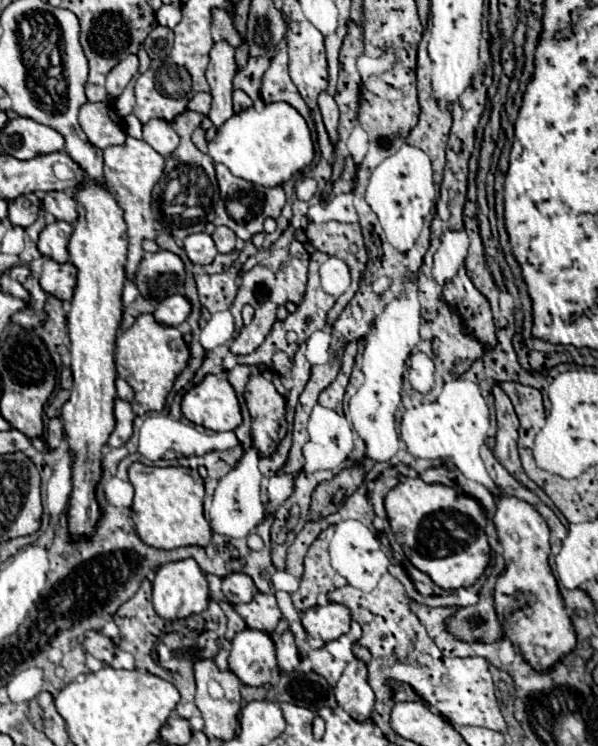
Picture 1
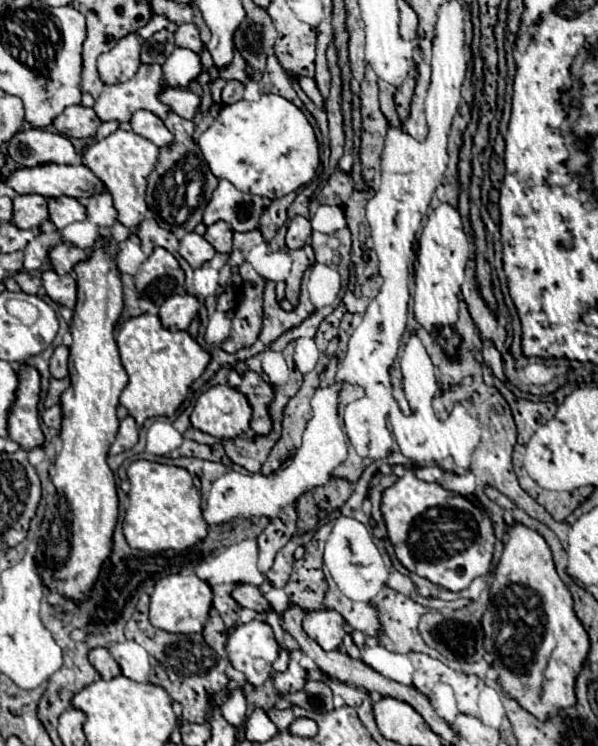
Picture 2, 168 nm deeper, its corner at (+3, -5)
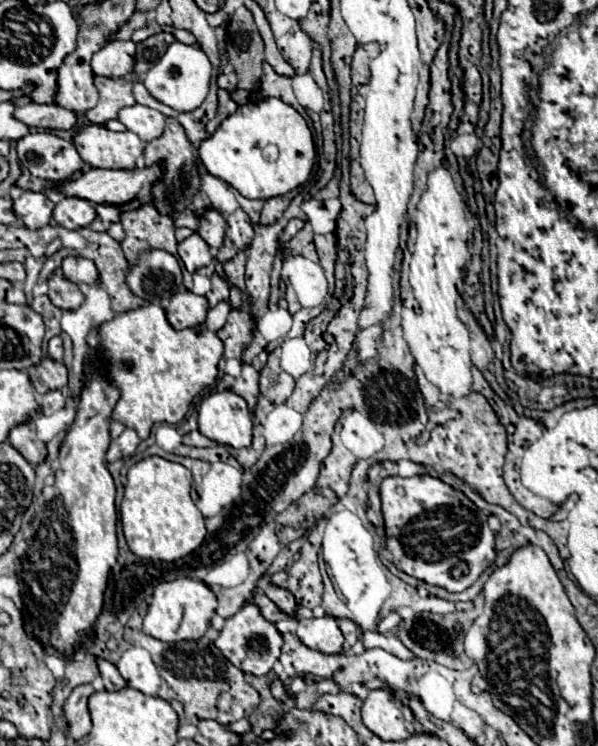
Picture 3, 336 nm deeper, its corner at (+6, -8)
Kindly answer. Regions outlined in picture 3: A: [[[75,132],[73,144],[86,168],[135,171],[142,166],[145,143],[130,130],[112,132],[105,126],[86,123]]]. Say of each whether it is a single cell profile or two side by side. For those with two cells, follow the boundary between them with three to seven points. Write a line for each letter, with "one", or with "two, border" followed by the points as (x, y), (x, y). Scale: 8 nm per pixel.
A: one

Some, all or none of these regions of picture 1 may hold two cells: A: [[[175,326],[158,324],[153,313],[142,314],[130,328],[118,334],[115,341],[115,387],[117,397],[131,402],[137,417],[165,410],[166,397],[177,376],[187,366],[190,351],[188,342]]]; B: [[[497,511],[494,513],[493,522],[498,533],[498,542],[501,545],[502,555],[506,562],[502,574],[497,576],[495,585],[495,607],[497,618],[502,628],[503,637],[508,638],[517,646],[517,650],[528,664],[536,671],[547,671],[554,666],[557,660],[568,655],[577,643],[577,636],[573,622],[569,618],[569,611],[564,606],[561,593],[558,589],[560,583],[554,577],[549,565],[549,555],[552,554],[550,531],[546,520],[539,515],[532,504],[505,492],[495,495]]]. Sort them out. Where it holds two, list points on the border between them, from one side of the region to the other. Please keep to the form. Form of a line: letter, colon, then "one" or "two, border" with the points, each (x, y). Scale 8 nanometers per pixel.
A: two, border (117, 377), (121, 377), (133, 389), (134, 394), (131, 401)
B: one

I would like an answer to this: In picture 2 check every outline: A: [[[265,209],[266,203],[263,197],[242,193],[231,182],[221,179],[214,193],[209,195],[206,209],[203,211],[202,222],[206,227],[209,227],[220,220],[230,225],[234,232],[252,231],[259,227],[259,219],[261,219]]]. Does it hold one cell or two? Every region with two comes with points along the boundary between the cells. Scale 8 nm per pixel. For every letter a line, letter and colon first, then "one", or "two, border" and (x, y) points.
A: one

